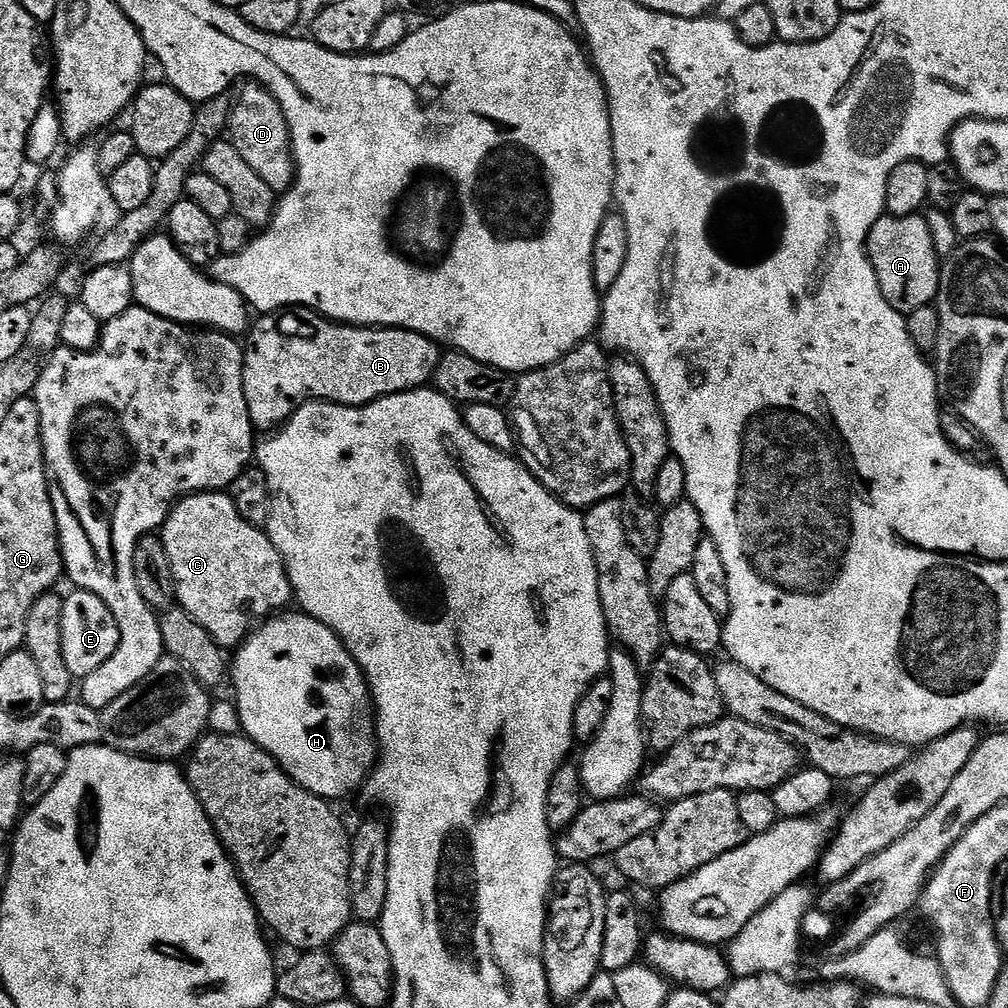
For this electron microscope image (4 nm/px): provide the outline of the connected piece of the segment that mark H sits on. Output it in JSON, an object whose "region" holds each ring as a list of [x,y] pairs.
{"region":[[[288,610],[283,614],[277,615],[275,618],[265,619],[249,635],[248,639],[239,648],[235,649],[234,659],[230,664],[231,684],[233,690],[236,691],[234,703],[240,715],[240,727],[243,735],[249,736],[255,744],[262,746],[262,750],[270,753],[284,773],[295,784],[302,785],[305,790],[312,792],[316,796],[321,796],[326,801],[337,802],[336,800],[342,799],[343,796],[350,795],[355,788],[357,791],[363,785],[364,781],[367,780],[369,772],[372,771],[378,759],[376,714],[372,702],[372,689],[368,687],[368,679],[364,676],[364,671],[358,666],[358,662],[348,653],[344,643],[325,624],[318,622],[313,616],[307,616],[305,612],[299,610]]]}

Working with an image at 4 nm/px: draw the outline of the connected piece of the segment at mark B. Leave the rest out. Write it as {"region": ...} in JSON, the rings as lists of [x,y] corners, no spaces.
{"region":[[[281,308],[259,317],[260,321],[253,323],[246,332],[243,341],[244,369],[242,370],[242,382],[246,394],[246,406],[250,410],[253,429],[260,434],[268,434],[279,429],[287,422],[296,411],[304,404],[313,402],[327,402],[330,404],[344,404],[347,408],[362,408],[365,404],[381,400],[384,396],[393,396],[399,392],[412,392],[415,388],[423,388],[431,381],[432,375],[438,370],[438,362],[442,355],[441,345],[429,336],[423,336],[417,332],[411,332],[405,328],[381,328],[379,326],[361,326],[358,324],[339,324],[336,320],[330,320],[327,316],[313,312],[310,308]]]}

